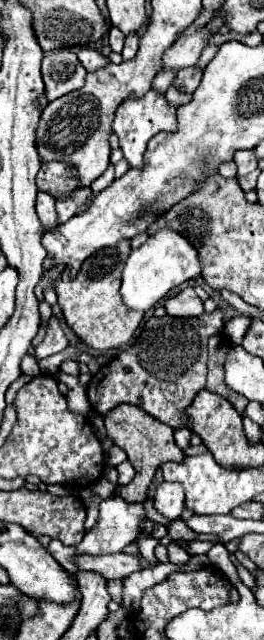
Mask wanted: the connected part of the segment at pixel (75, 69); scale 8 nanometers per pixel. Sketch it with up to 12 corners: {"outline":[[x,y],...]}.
{"outline":[[70,50],[48,52],[42,78],[48,100],[84,86]]}

